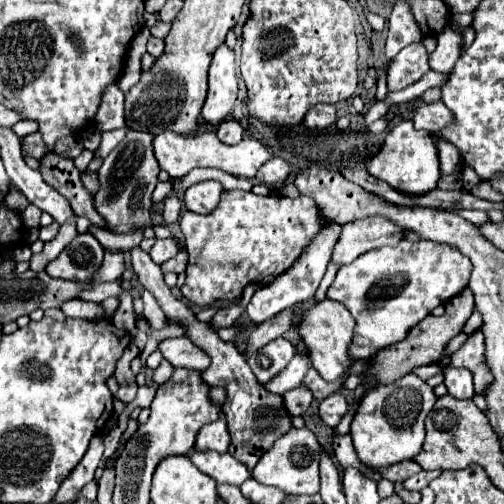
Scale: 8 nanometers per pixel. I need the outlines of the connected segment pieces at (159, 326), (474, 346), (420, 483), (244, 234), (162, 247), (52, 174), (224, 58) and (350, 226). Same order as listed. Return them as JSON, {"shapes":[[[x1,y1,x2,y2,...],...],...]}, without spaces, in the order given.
{"shapes":[[[143,292,143,302,145,302,145,312,143,316,149,320,153,330,163,330,167,326,167,316,163,314,163,310,159,308,159,304,155,304,155,298,151,296,151,292]],[[475,332,455,354,449,358,449,366,465,366,471,368,475,376,475,392,483,394,485,386,491,382,491,372,485,368,483,360,485,344,483,344,483,332]],[[421,470,419,474,415,474,415,476,411,476,411,478,407,478,405,482,403,482,403,486,407,488,407,490,423,490,433,478,437,478,441,472,439,470,431,470,431,472,425,472,425,470]],[[223,190,213,212,197,214,185,210,179,224,189,252,187,282,181,292,193,304,201,306,215,300,235,300,253,280,263,284,271,282,277,272,283,272,283,268,299,256,299,248,319,232,323,220,315,216,315,202,307,196,291,200,279,196,257,196,241,190]],[[165,238,165,240,157,240,149,252,151,260,157,264,163,264,165,260,173,258,179,252,179,244,175,238]],[[59,154,47,156,47,160,41,160,41,176,49,186,57,188,57,192,61,192,69,200,77,216,87,216,93,226,105,226,101,216,93,208,93,196,83,186,81,172,75,168,73,158]],[[221,44,209,66,209,94,201,116,209,124,219,124,231,114,237,100,237,78,235,78,235,54]],[[369,216,367,220,353,220,343,226,341,238,333,248,333,264,351,264,357,256,381,248,395,246,403,238,403,228,383,220,383,216]]]}

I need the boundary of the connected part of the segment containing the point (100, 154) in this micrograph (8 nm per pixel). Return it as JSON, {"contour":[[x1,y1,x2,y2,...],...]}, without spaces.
{"contour":[[109,130,109,132,103,132,101,134,101,144,99,144,95,156,97,158,105,158,125,138,125,132,127,130]]}

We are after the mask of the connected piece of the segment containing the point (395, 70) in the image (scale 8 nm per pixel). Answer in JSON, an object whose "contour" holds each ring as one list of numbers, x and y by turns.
{"contour":[[421,42,405,46,391,62,391,68,387,72,387,90,403,90,411,84,415,84,423,74,429,72,427,64,427,52]]}

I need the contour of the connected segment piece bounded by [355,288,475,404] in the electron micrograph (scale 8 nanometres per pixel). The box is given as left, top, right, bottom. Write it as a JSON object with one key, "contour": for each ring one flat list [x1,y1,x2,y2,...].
{"contour":[[465,288,463,292,459,292,459,296,453,296,451,302,447,302,445,314,443,314,441,318,427,316,427,318,423,318,419,324,415,324,415,326,407,332,407,336,405,336,403,340,399,340,399,342,395,342,395,344,391,344,391,346,385,346,385,348,381,348,381,350,377,350,369,360,365,360,365,366,367,366,367,368,361,372,363,382,355,388,355,404,359,404,359,400,365,396,365,392,371,390,371,388,375,388,375,386,379,386,379,384,391,384,391,382,399,380,401,376,413,374,413,370,419,368,419,366,429,366,429,364,433,364,433,362,439,362,439,358,443,356,445,346,449,344,449,340,455,338,455,336,463,330,467,318,469,318,471,312,473,312,473,306,475,306,475,304,473,304,473,300,471,300,471,290]]}

